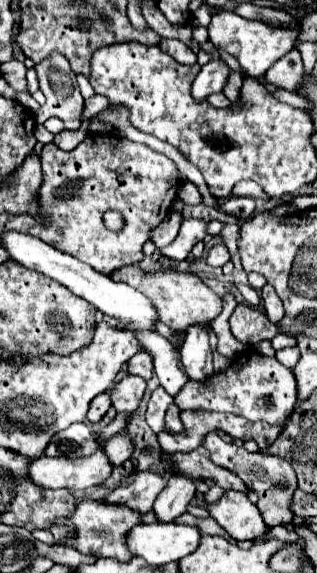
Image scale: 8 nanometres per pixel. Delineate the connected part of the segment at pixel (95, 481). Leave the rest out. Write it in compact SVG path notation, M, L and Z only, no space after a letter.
M100 448L92 456L82 458L48 458L40 456L30 464L30 478L42 488L86 490L100 486L110 474L112 464Z

